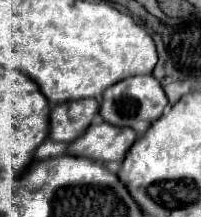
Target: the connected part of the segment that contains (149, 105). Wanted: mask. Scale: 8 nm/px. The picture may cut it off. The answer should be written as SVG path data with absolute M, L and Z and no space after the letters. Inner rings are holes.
M135 76L135 78L125 78L123 82L117 82L115 86L109 86L103 92L101 98L101 108L99 108L99 116L113 124L113 126L127 126L127 128L135 128L135 124L139 122L155 122L161 114L163 108L167 106L167 96L161 88L161 84L151 76Z

